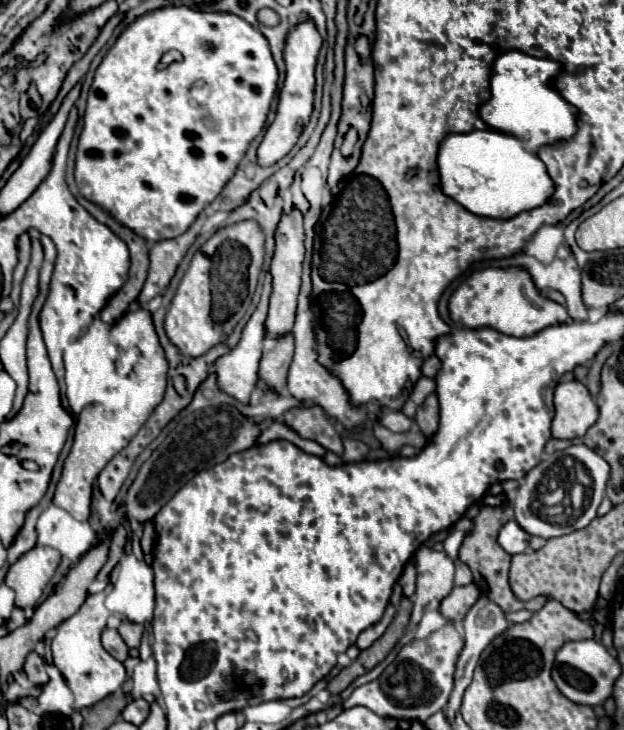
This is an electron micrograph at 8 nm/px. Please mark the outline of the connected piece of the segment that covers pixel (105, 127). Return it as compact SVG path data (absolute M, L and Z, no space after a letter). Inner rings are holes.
M166 6L166 8L154 10L154 12L148 12L140 18L136 18L118 36L114 46L104 56L102 64L96 70L90 92L88 92L88 106L86 106L86 114L84 114L84 128L82 128L80 140L78 140L76 172L74 172L80 194L86 200L98 204L118 224L126 226L128 230L132 230L134 234L138 234L140 238L144 238L148 242L160 242L160 240L168 240L168 238L176 238L176 236L184 234L192 226L196 216L204 210L204 206L208 206L222 192L226 182L234 176L236 166L244 158L244 152L248 150L250 142L264 128L264 122L266 122L266 116L268 116L268 110L270 110L270 102L272 102L272 96L276 92L276 84L278 84L278 68L272 60L268 40L264 40L264 36L260 32L256 32L256 28L252 28L248 22L240 20L238 16L232 16L232 14L206 14L206 12L192 10L188 6ZM170 48L182 52L184 60L170 64L164 70L158 70L156 64L160 62L162 54L168 52Z

